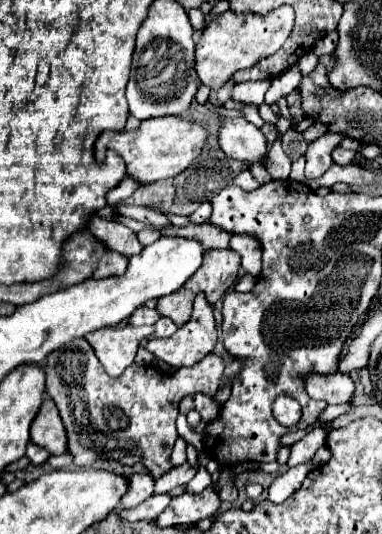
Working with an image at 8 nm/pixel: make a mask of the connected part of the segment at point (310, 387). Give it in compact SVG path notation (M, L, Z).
M340 371L334 375L308 373L304 375L304 387L312 399L324 399L326 403L348 403L354 393L354 381L350 375L344 375Z

